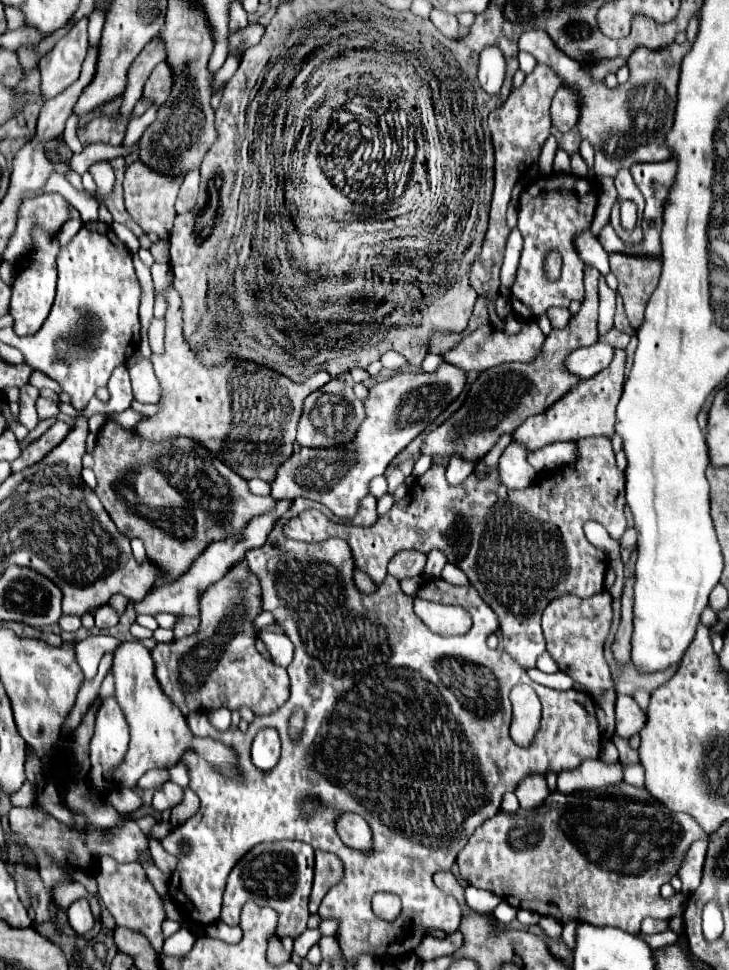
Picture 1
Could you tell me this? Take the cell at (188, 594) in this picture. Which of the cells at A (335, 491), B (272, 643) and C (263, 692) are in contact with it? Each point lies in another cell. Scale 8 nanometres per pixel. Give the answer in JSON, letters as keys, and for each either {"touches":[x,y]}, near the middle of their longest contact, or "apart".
{"A":{"touches":[285,498]},"B":"apart","C":{"touches":[213,583]}}

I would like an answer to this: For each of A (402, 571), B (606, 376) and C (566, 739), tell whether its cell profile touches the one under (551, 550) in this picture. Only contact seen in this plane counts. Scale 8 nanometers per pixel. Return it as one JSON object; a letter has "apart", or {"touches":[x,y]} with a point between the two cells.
{"A":{"touches":[400,551]},"B":{"touches":[592,436]},"C":{"touches":[486,603]}}

